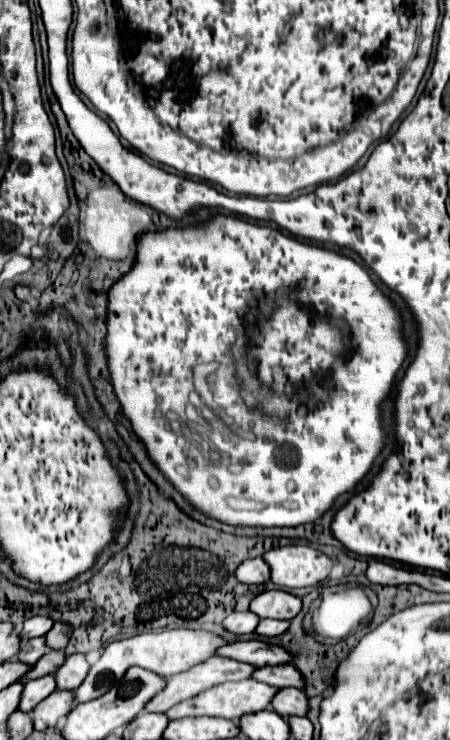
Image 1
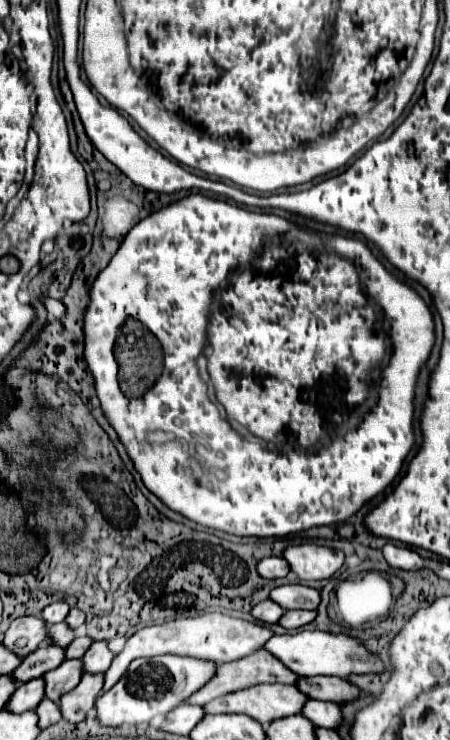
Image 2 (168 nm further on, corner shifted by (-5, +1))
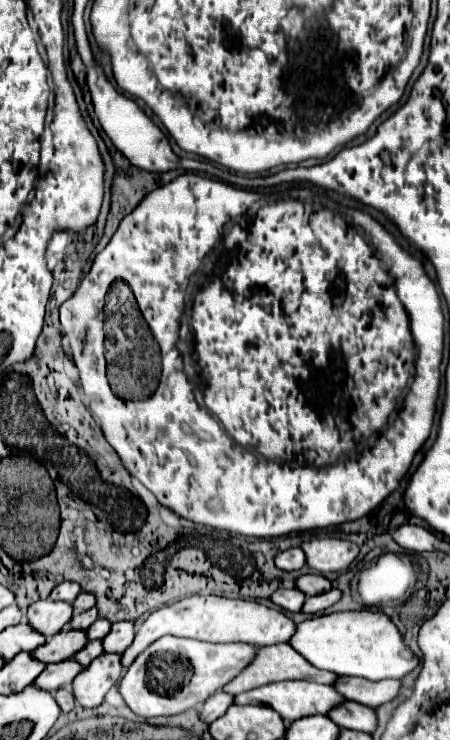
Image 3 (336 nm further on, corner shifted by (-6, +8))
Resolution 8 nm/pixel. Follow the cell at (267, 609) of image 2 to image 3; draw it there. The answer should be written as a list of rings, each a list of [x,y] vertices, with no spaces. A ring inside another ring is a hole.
[[[296,588],[294,590],[278,590],[274,592],[274,596],[270,596],[270,600],[284,608],[284,610],[290,610],[290,612],[300,612],[302,610],[302,604],[306,600],[306,594],[304,592],[298,592]]]

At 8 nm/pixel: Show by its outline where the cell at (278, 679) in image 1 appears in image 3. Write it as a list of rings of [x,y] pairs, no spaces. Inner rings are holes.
[[[342,676],[338,678],[338,684],[334,684],[342,696],[346,696],[348,700],[378,708],[386,702],[392,702],[394,698],[400,696],[402,690],[402,682],[400,680],[380,680],[380,682],[372,682],[372,680],[364,680],[364,678],[348,678]]]

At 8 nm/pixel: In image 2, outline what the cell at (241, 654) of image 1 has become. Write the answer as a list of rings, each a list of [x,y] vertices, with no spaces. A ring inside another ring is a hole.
[[[301,631],[293,635],[273,635],[265,645],[265,651],[281,659],[285,667],[289,667],[297,675],[333,675],[347,677],[351,673],[379,673],[383,671],[381,661],[375,655],[369,655],[361,643],[347,635],[331,635],[325,631]]]

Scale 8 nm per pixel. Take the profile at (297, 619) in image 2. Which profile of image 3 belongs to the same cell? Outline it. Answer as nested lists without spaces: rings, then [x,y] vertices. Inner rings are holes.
[[[332,588],[330,592],[324,592],[324,594],[318,594],[318,596],[312,596],[312,598],[306,598],[306,604],[304,604],[302,612],[306,612],[306,614],[322,612],[322,610],[330,608],[332,604],[336,604],[340,598],[342,598],[342,592],[340,592],[338,588]]]

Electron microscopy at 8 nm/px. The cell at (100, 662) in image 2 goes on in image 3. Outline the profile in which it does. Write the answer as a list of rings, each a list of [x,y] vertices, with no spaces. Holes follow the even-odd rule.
[[[116,622],[112,624],[110,634],[104,638],[106,652],[124,652],[134,642],[136,630],[132,622]]]

